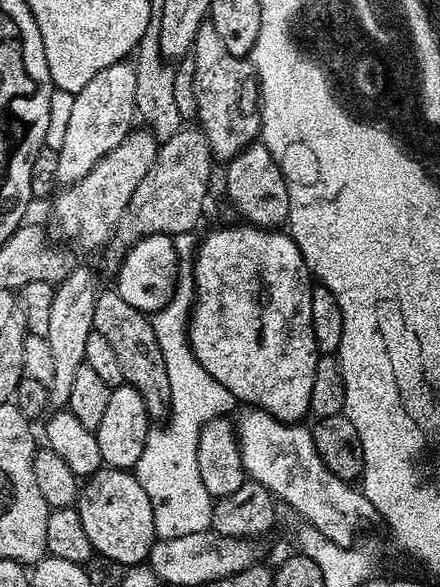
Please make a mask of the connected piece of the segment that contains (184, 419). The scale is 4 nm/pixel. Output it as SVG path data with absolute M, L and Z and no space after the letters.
M184 358L184 362L176 362L176 366L192 366L192 370L188 370L188 374L172 374L168 417L163 424L153 425L149 429L146 448L142 448L142 456L138 456L138 464L134 468L138 484L146 488L146 496L150 496L150 508L154 508L157 539L190 536L190 532L202 532L211 527L214 499L210 492L206 492L206 484L202 484L202 472L198 472L198 440L204 427L213 418L227 415L227 410L234 406L233 399L226 396L222 384L206 380L204 369L200 367L198 360L188 362L188 358Z

